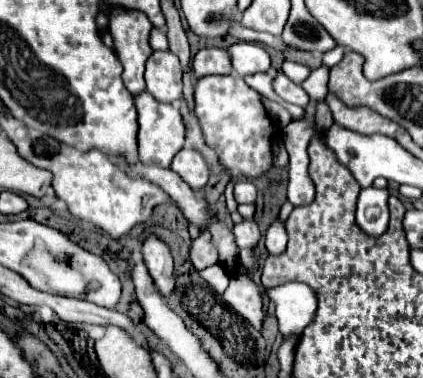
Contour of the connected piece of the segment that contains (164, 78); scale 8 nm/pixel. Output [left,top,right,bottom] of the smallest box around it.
[146,53,182,103]

